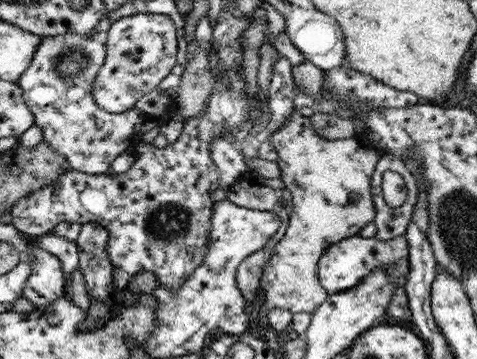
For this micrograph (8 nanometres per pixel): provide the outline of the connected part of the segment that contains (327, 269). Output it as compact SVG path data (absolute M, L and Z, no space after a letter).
M355 235L354 237L348 237L336 244L332 244L322 254L318 262L317 275L320 284L333 295L360 285L376 269L384 271L391 278L391 283L395 286L393 300L389 304L385 316L400 318L403 324L407 324L413 322L413 314L406 291L406 282L408 282L410 268L411 246L405 235L391 238L390 240L382 240L376 237L364 238Z

